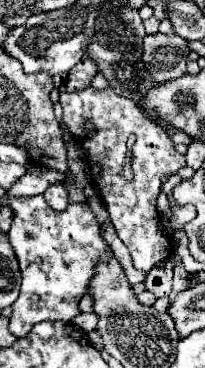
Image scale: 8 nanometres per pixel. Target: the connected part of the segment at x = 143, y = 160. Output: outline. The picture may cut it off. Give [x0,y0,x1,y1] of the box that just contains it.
[59,85,185,273]

